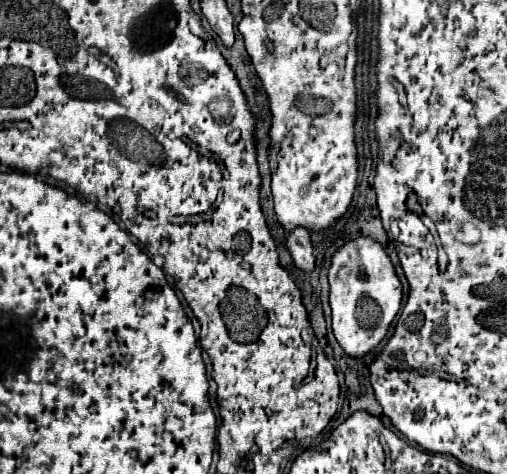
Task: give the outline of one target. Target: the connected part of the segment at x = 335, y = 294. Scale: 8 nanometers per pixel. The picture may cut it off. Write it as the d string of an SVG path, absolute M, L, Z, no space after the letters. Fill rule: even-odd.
M356 238L332 256L328 280L334 336L350 358L364 358L386 338L388 328L400 310L402 284L394 266L378 242L372 238Z

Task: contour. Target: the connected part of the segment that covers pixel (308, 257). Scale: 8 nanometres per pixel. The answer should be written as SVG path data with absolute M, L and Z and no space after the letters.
M304 228L292 230L292 234L286 234L286 244L288 244L288 250L294 258L296 268L300 268L302 272L312 272L316 268L314 248L312 248L308 230L304 230Z

